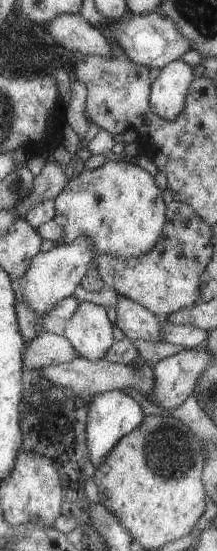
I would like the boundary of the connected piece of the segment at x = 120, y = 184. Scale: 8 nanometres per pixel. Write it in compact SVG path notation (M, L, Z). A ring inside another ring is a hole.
M129 160L122 162L107 162L92 170L84 170L77 177L73 177L63 188L63 191L54 199L56 201L56 216L54 220L63 227L63 237L56 241L58 244L71 243L73 239L85 235L93 241L93 260L103 253L111 253L123 259L139 257L151 252L165 227L165 201L161 191L157 189L155 179L139 164Z

